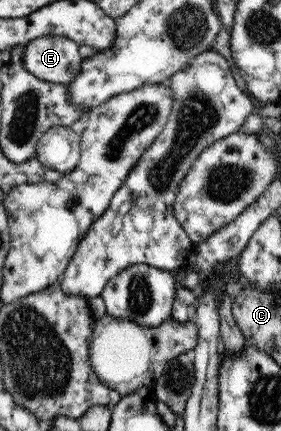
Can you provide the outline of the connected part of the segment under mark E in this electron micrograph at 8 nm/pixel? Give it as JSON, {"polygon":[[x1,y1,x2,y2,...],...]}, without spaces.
{"polygon":[[67,37,36,38,25,45,23,66,41,81,65,85,81,66,79,45]]}

